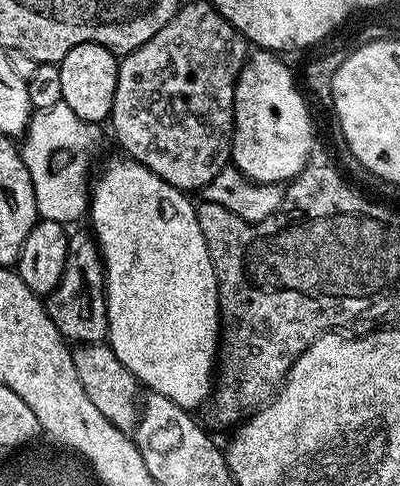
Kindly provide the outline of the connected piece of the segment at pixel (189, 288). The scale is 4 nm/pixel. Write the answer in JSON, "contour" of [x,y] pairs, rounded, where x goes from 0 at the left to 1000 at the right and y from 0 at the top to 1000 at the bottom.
{"contour":[[[295,323],[248,360],[248,370],[235,370],[223,393],[223,461],[225,473],[243,486],[248,519],[258,525],[258,558],[268,566],[268,695],[265,704],[293,726],[293,743],[323,759],[340,784],[370,807],[423,817],[443,833],[470,842],[505,840],[528,819],[533,782],[543,755],[548,726],[548,588],[533,553],[533,537],[523,529],[523,512],[513,504],[513,488],[503,463],[493,463],[490,420],[475,418],[460,395],[445,393],[433,381],[423,381],[393,356],[363,348],[340,327]]]}

